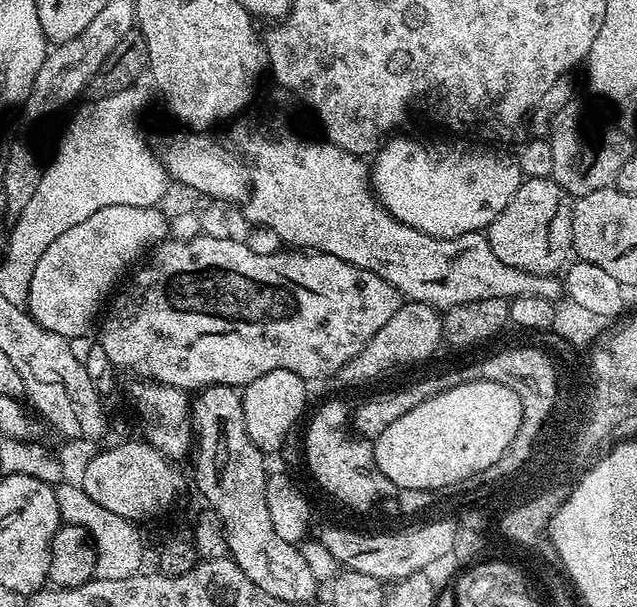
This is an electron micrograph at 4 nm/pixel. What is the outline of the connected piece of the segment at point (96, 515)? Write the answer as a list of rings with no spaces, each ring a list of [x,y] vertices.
[[[69,482],[60,483],[54,491],[60,519],[68,525],[86,529],[96,546],[94,564],[96,579],[123,580],[134,576],[142,569],[143,546],[136,529],[138,527],[134,523],[97,505],[76,483],[75,485]]]

